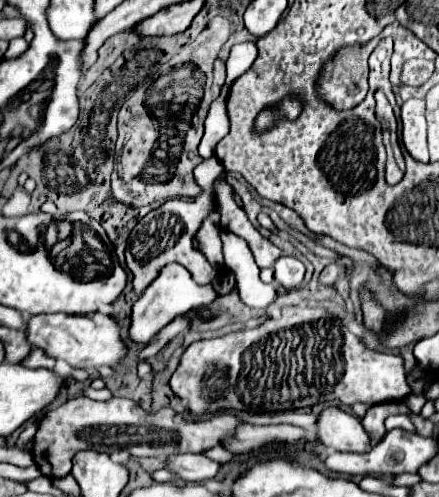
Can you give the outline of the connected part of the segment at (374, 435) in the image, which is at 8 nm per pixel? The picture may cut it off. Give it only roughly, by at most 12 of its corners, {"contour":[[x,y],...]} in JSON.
{"contour":[[405,403],[373,405],[361,419],[377,445],[385,437],[389,415],[411,415]]}

